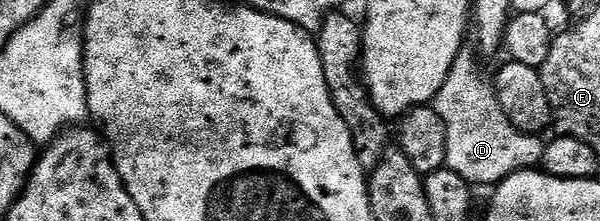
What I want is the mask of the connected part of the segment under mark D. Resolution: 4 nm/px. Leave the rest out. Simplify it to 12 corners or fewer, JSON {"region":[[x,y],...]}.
{"region":[[458,56],[431,107],[446,126],[444,167],[496,186],[542,163],[494,85]]}

